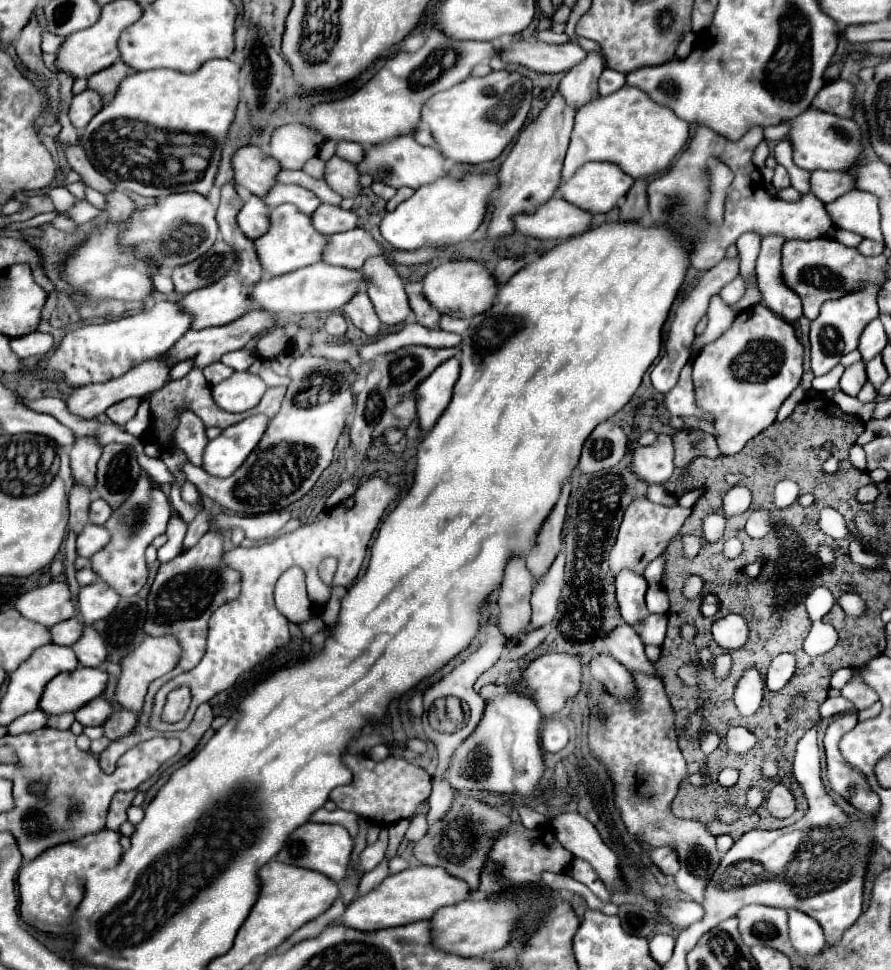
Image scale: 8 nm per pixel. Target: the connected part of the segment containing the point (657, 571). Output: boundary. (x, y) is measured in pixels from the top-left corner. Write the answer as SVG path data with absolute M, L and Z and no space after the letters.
M659 556L659 558L655 558L647 568L645 568L645 580L647 580L647 584L657 584L659 580L661 580L661 574L663 574L663 556Z

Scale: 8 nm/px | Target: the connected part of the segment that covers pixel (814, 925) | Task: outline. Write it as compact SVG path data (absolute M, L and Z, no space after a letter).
M795 908L787 910L787 914L789 914L789 938L793 942L793 948L799 954L813 954L821 950L821 946L825 944L821 924Z

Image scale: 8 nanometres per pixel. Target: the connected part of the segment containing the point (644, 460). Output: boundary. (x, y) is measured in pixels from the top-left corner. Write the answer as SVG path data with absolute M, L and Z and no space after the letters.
M659 434L651 446L637 446L633 450L633 472L643 482L663 484L671 478L673 466L673 442L669 434Z

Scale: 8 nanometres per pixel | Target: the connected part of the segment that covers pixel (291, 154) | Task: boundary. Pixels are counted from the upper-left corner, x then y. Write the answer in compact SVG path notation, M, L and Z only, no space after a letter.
M287 124L273 132L269 142L271 156L281 164L285 170L301 170L303 164L317 156L323 138L313 134L303 124Z

